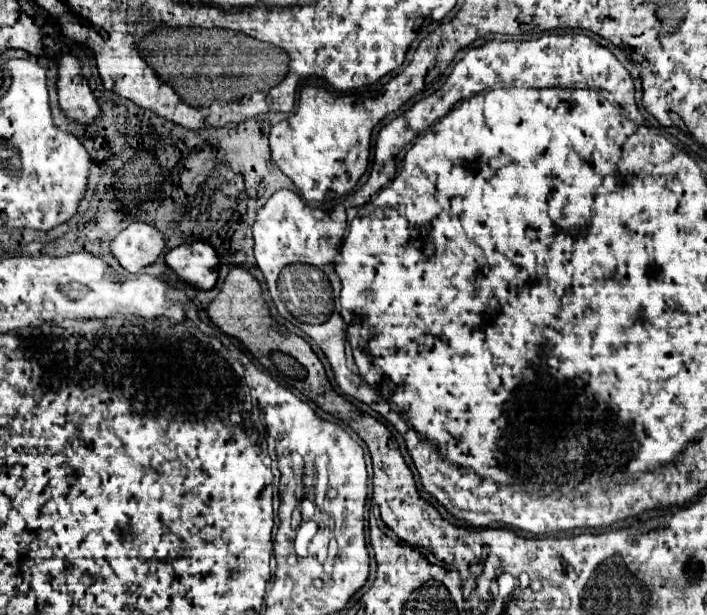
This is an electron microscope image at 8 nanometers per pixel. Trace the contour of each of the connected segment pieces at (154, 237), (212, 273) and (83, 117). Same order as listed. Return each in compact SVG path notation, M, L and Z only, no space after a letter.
M130 223L114 241L112 253L120 261L120 265L138 273L142 267L156 263L156 259L164 253L166 235L148 223Z
M194 241L180 245L166 253L166 263L172 267L178 277L196 285L198 289L212 289L218 279L220 259L214 247L206 241Z
M66 55L66 61L58 59L58 105L66 119L82 125L92 125L100 119L102 109L96 103L84 75L82 63L74 55Z

